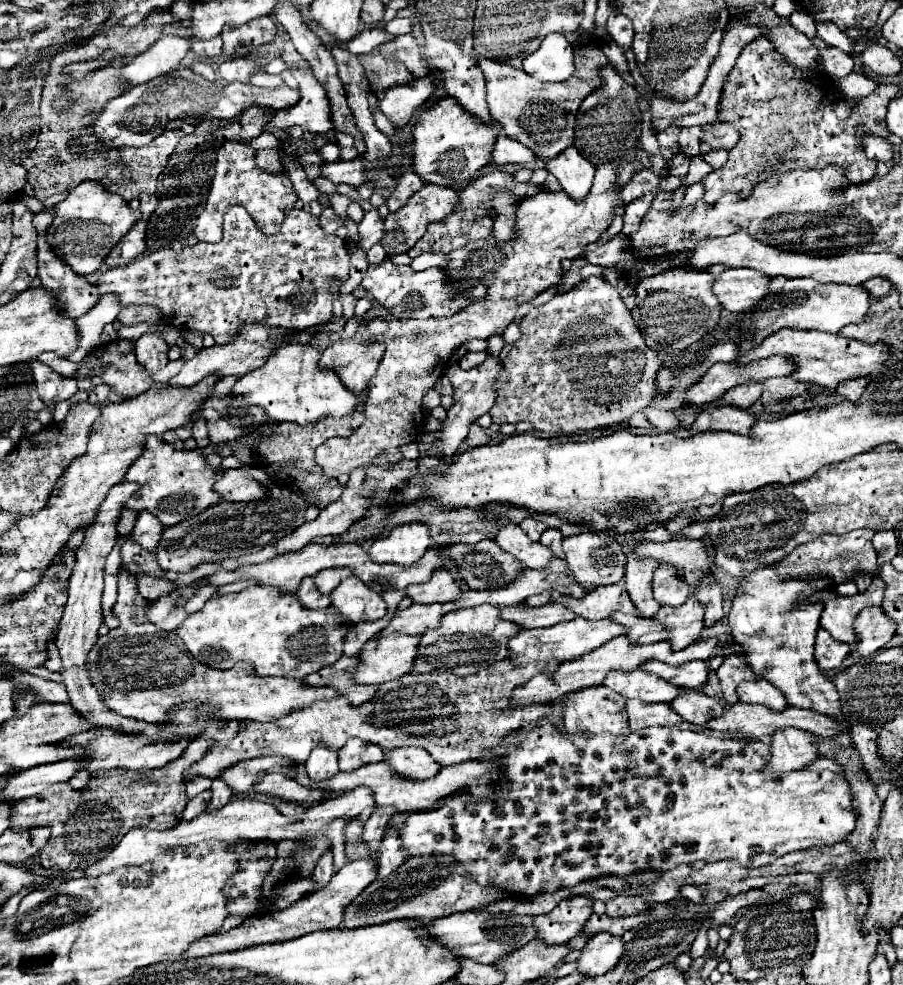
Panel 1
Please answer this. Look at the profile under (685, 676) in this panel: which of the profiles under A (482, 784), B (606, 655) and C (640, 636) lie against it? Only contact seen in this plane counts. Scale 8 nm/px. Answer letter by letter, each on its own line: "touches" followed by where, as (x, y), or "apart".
A: apart
B: touches (669, 663)
C: apart

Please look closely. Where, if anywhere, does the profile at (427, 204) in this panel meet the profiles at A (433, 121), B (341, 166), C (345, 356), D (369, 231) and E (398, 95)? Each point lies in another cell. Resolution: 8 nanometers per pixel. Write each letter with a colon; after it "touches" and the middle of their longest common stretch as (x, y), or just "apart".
A: touches (442, 185)
B: apart
C: apart
D: touches (383, 227)
E: apart

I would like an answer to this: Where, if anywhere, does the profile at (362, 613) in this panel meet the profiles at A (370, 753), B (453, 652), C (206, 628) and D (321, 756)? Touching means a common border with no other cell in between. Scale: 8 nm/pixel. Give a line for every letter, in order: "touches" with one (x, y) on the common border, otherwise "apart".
A: apart
B: apart
C: touches (340, 614)
D: apart

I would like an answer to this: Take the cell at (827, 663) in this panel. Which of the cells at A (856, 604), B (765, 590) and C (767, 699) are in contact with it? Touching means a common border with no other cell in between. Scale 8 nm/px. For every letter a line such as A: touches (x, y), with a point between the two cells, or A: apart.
A: touches (833, 637)
B: touches (813, 651)
C: apart

